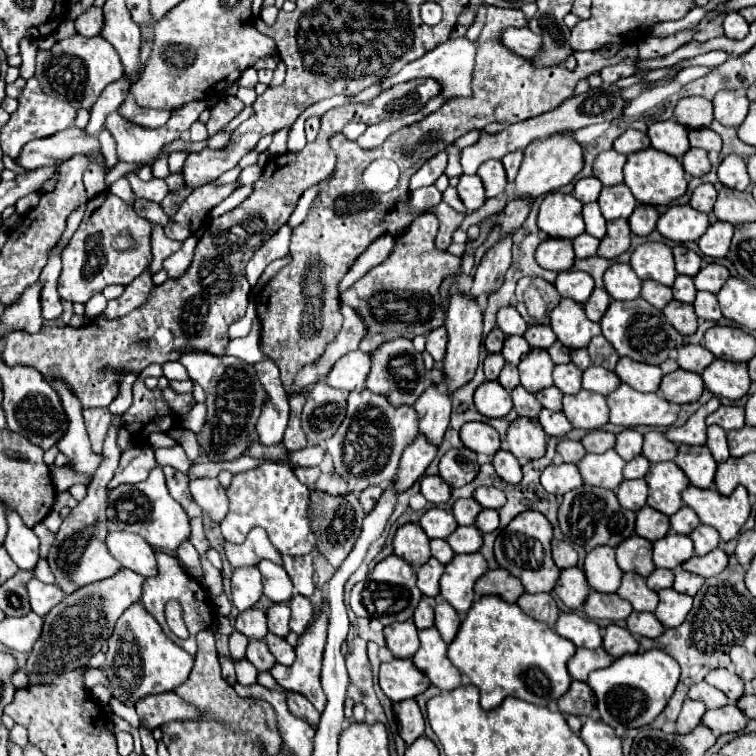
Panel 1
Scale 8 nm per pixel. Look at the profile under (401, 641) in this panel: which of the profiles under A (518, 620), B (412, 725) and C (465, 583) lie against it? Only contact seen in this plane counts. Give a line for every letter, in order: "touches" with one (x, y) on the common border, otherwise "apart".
A: apart
B: apart
C: apart

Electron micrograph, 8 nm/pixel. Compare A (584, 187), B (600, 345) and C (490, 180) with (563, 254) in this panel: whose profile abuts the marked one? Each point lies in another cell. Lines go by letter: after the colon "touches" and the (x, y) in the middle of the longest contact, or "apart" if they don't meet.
A: apart
B: apart
C: apart

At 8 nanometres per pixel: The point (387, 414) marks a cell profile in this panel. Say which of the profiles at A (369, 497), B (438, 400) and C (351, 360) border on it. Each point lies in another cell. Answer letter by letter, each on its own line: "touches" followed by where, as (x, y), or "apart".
A: touches (370, 486)
B: touches (418, 417)
C: touches (356, 390)

